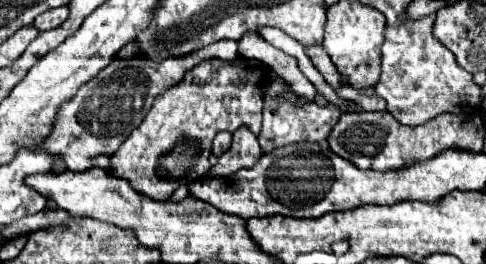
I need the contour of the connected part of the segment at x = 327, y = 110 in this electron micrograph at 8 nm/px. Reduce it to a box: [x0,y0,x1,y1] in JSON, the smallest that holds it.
[260,70,344,153]

